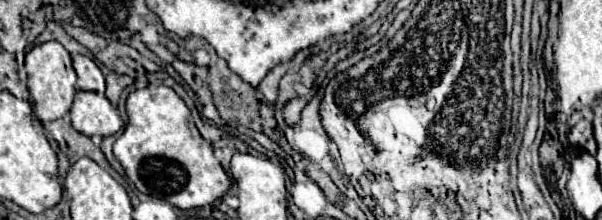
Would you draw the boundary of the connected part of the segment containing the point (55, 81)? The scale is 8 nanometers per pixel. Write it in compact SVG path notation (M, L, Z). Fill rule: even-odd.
M45 42L35 46L25 56L25 70L27 70L27 86L31 98L35 102L35 116L45 124L57 118L63 118L73 102L77 76L71 66L69 52L59 42Z

